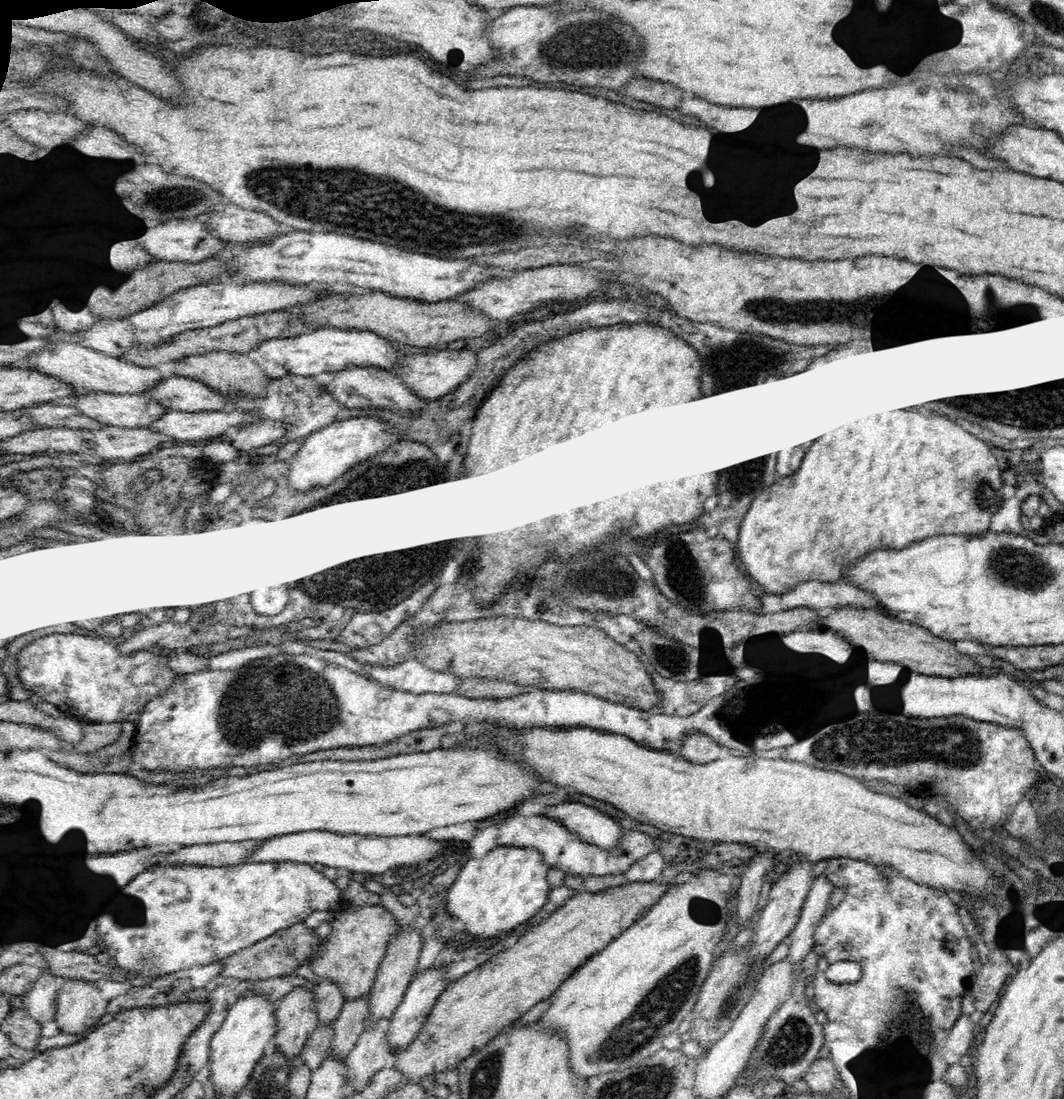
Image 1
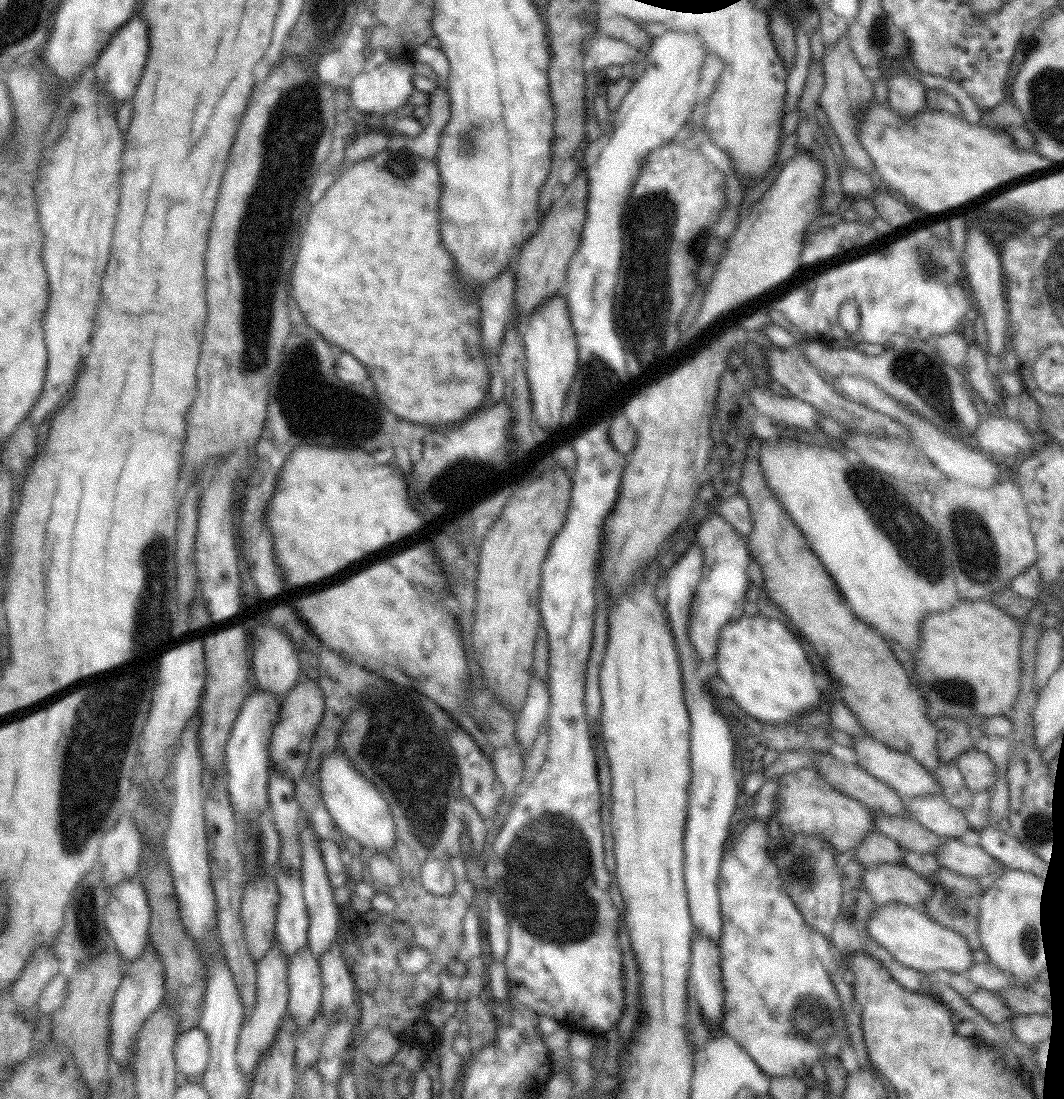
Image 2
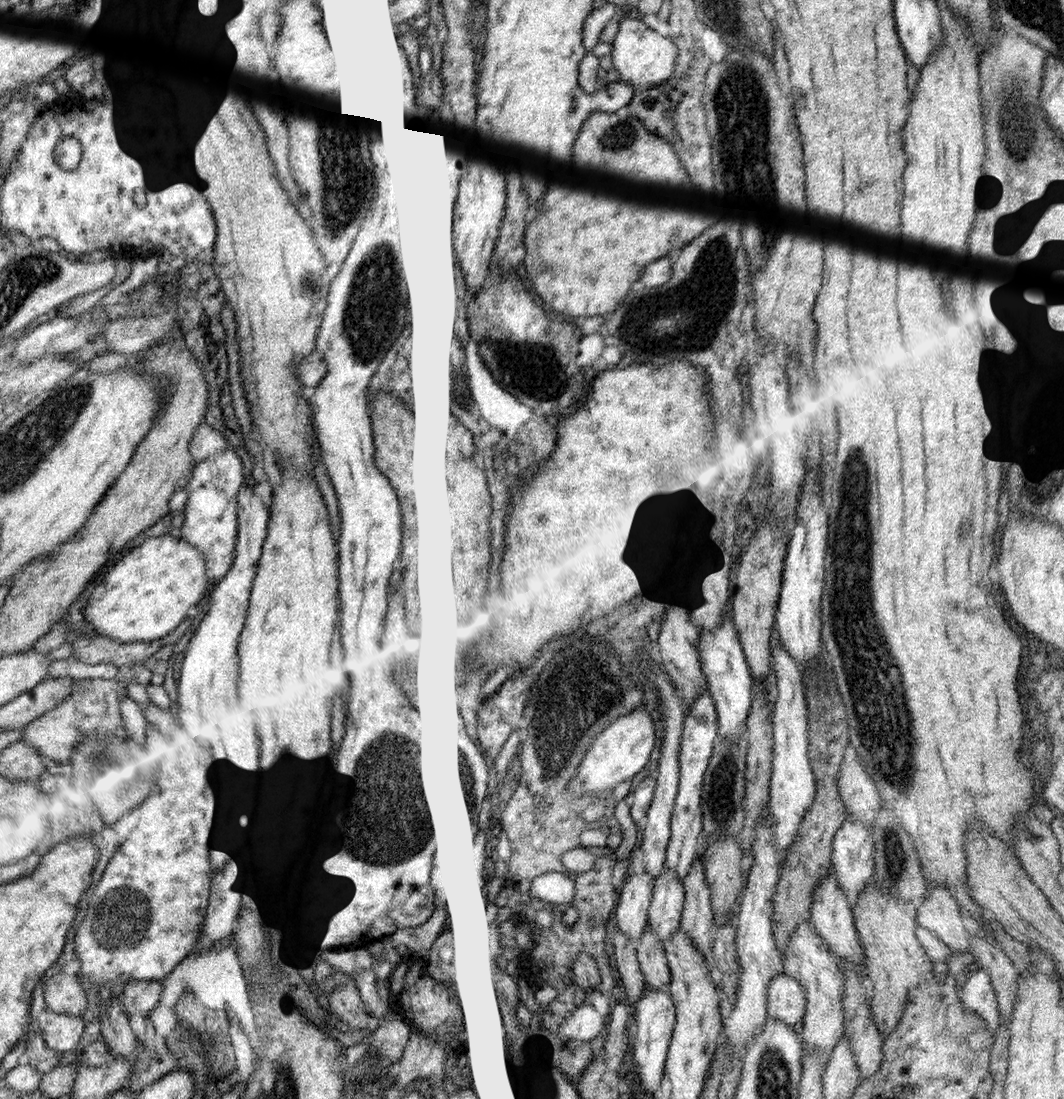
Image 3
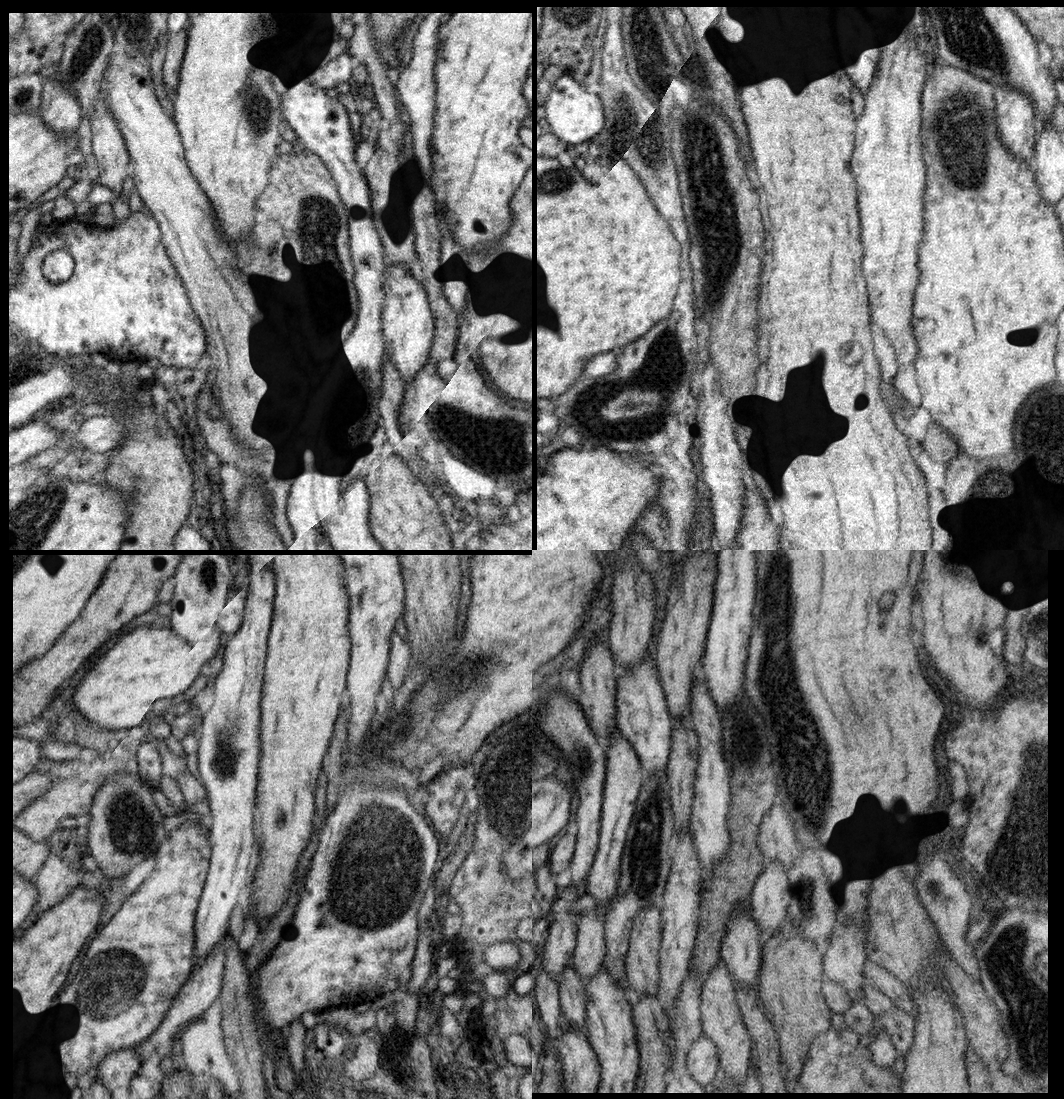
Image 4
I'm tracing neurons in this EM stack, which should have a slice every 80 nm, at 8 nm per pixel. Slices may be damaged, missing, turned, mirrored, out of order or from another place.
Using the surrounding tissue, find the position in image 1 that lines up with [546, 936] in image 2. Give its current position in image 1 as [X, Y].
[221, 707]

